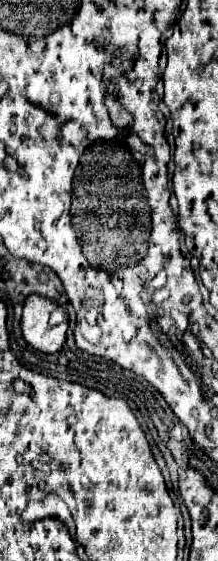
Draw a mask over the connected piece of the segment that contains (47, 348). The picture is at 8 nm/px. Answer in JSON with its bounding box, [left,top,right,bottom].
[21,294,67,354]

